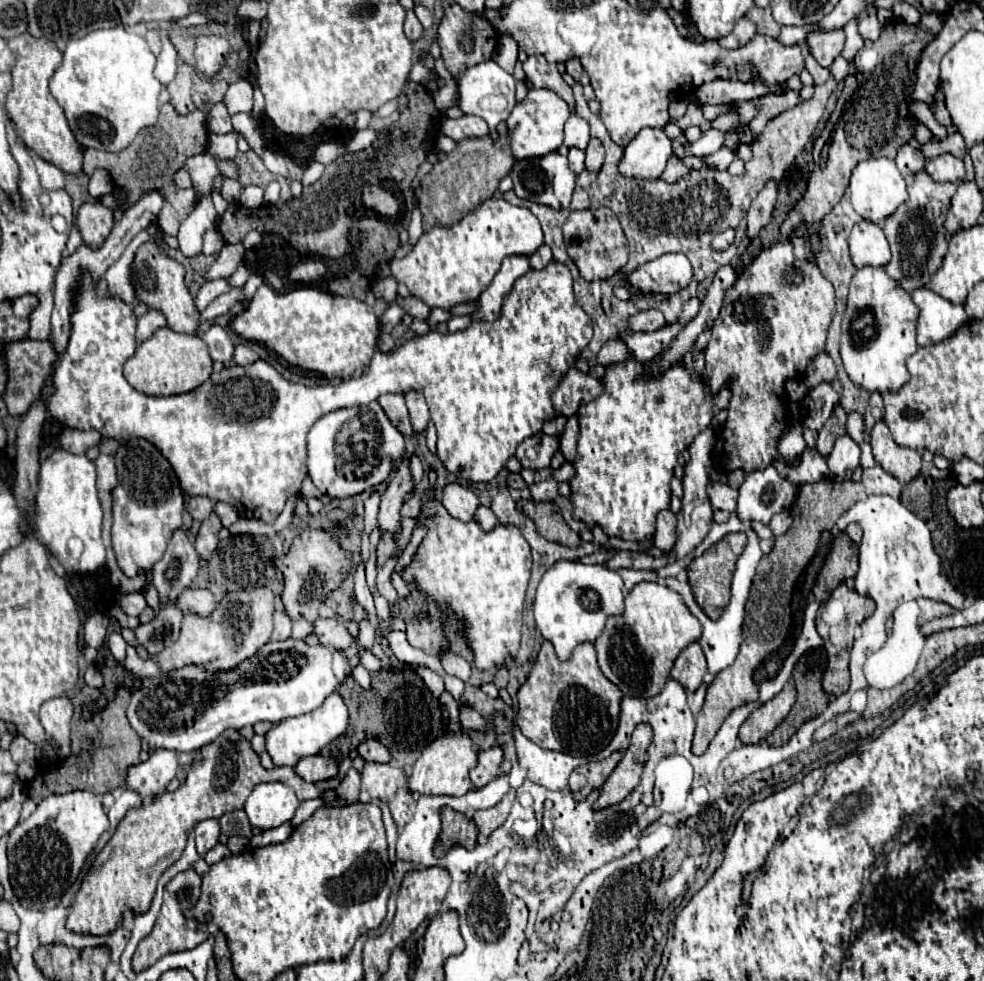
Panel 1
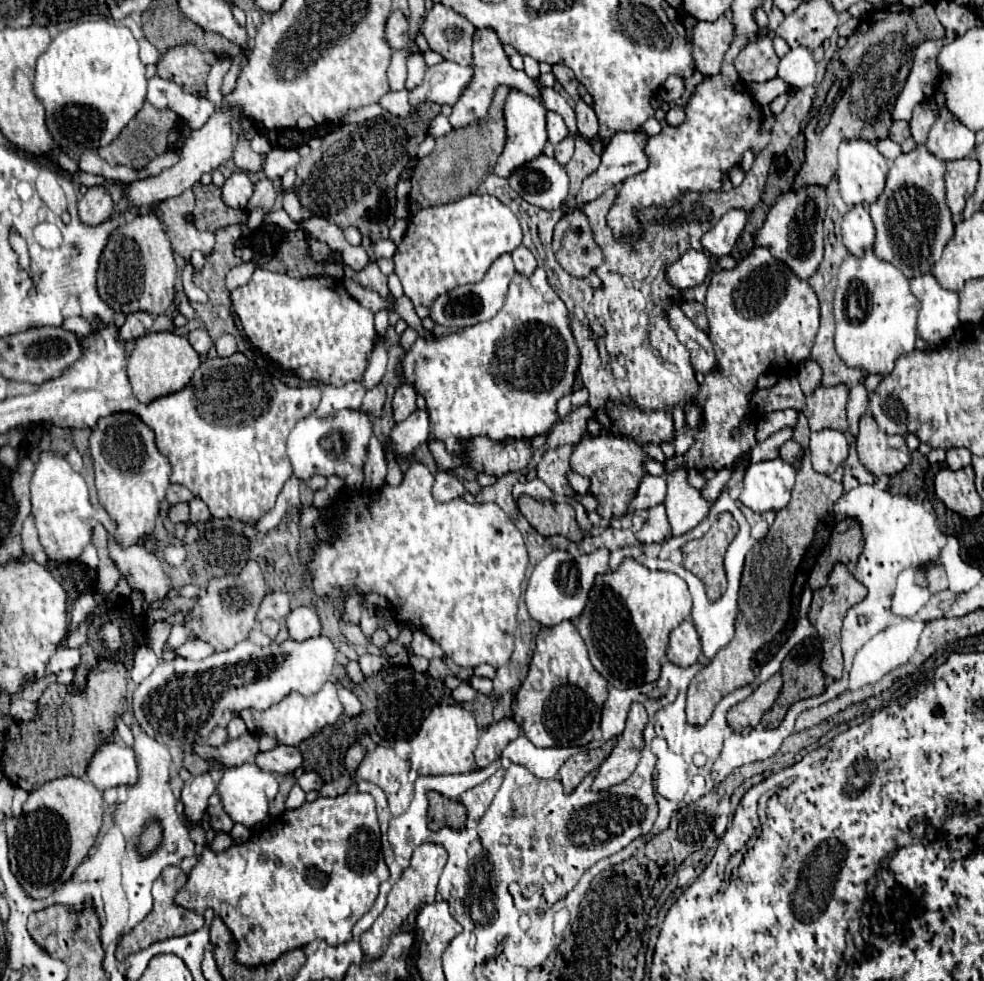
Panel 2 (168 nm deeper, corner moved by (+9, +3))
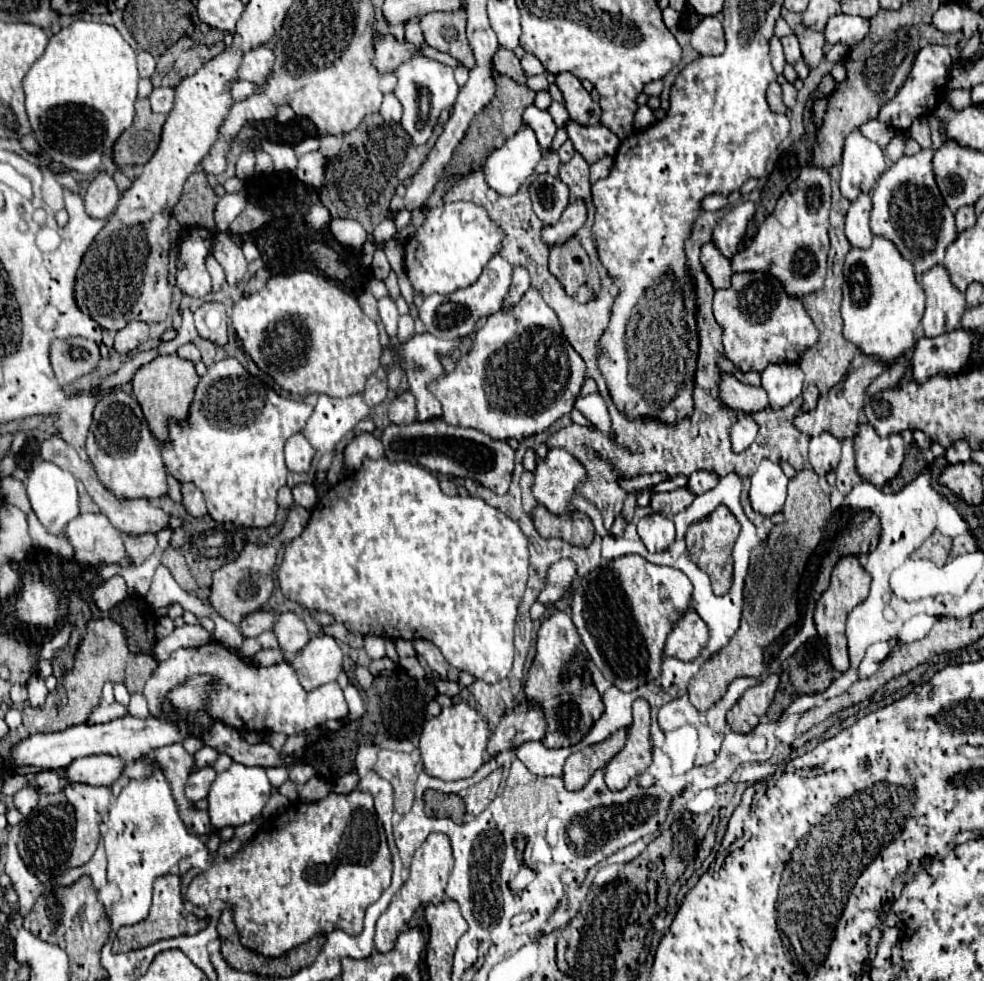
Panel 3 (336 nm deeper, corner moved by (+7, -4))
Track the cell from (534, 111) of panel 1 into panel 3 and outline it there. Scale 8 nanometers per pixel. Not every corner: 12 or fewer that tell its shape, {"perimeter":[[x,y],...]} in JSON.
{"perimeter":[[523,126],[483,164],[485,182],[513,196],[533,174],[539,142]]}

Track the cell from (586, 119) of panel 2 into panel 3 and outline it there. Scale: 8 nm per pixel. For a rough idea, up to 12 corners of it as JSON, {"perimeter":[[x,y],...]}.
{"perimeter":[[571,72],[557,74],[565,108],[581,126],[595,126],[601,108]]}

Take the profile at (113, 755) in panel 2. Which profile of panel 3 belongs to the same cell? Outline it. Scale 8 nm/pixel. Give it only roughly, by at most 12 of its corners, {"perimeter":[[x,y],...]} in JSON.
{"perimeter":[[109,754],[75,758],[65,780],[111,786],[125,762]]}

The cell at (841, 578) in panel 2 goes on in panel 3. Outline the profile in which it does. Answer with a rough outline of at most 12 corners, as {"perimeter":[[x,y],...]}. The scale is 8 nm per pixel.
{"perimeter":[[843,556],[815,608],[835,670],[849,668],[845,620],[867,598],[871,576]]}

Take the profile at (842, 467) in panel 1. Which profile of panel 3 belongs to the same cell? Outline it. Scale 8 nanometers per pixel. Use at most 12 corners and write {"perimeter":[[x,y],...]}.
{"perimeter":[[821,432],[811,438],[809,462],[819,476],[835,470],[841,442]]}

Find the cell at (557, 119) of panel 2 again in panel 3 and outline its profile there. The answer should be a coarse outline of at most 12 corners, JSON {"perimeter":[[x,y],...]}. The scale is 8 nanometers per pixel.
{"perimeter":[[533,106],[523,112],[523,124],[535,132],[543,150],[557,132],[553,118]]}

